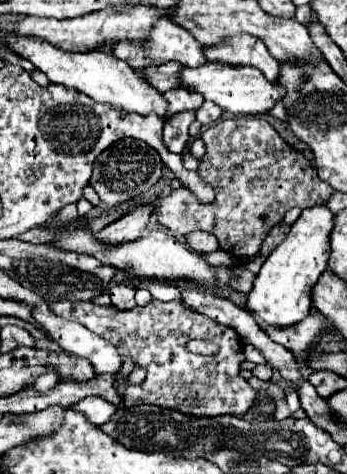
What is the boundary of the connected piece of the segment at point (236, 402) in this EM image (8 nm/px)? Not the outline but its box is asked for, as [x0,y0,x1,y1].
[50,299,258,417]

